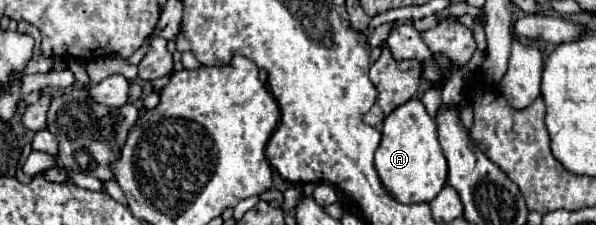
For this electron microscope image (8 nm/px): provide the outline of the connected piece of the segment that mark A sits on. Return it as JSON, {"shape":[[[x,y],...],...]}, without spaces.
{"shape":[[[408,100],[384,120],[382,142],[376,150],[374,166],[386,192],[402,204],[432,202],[446,186],[448,164],[438,142],[438,128],[420,100]]]}

